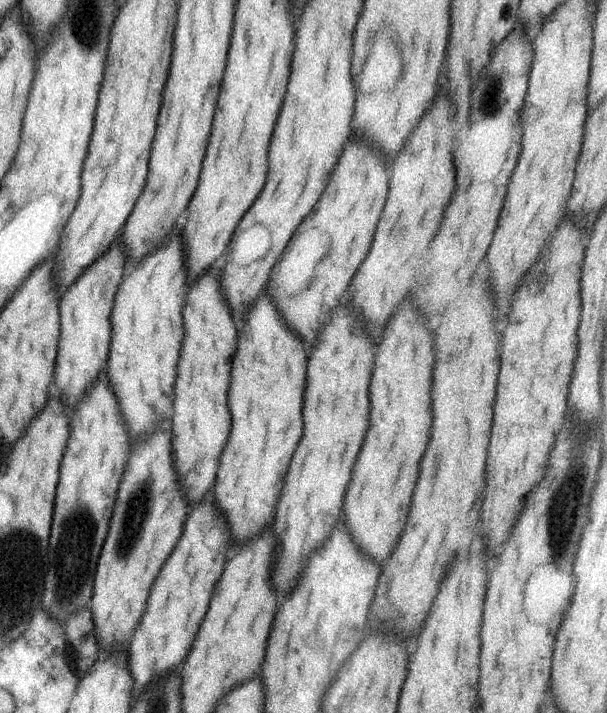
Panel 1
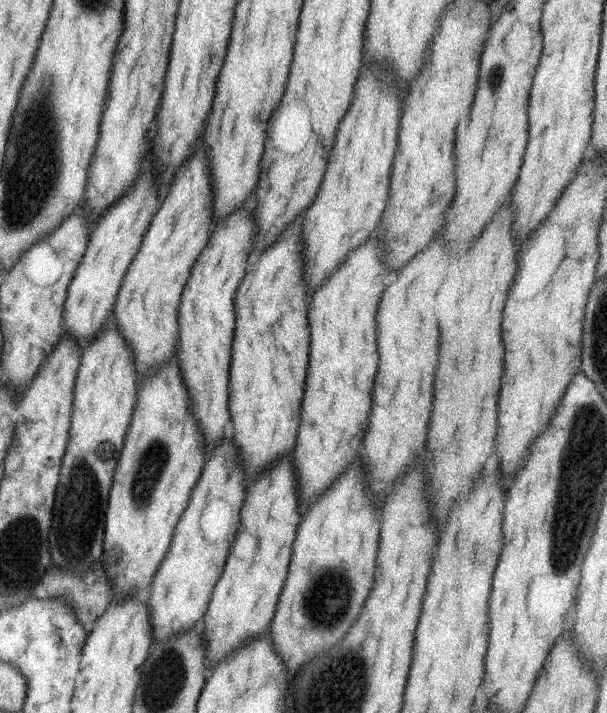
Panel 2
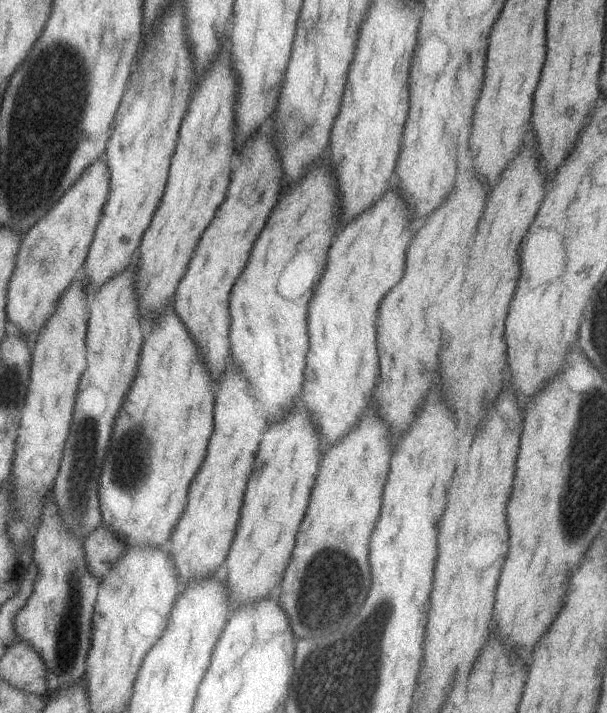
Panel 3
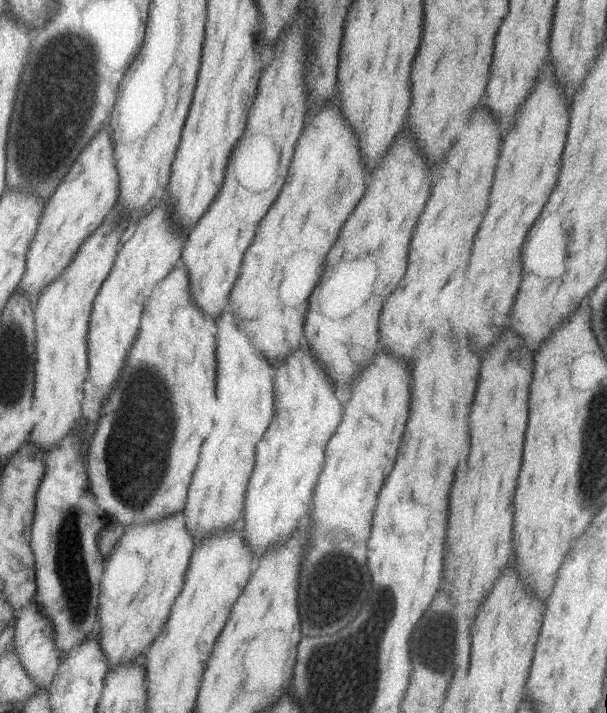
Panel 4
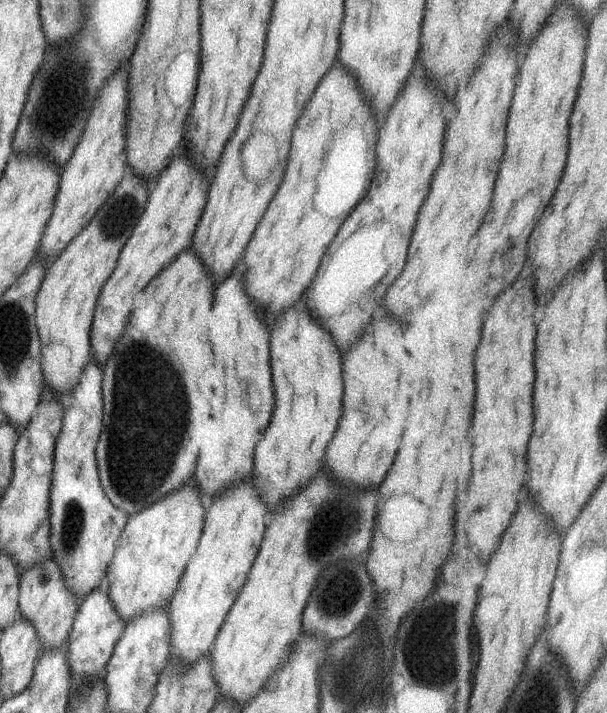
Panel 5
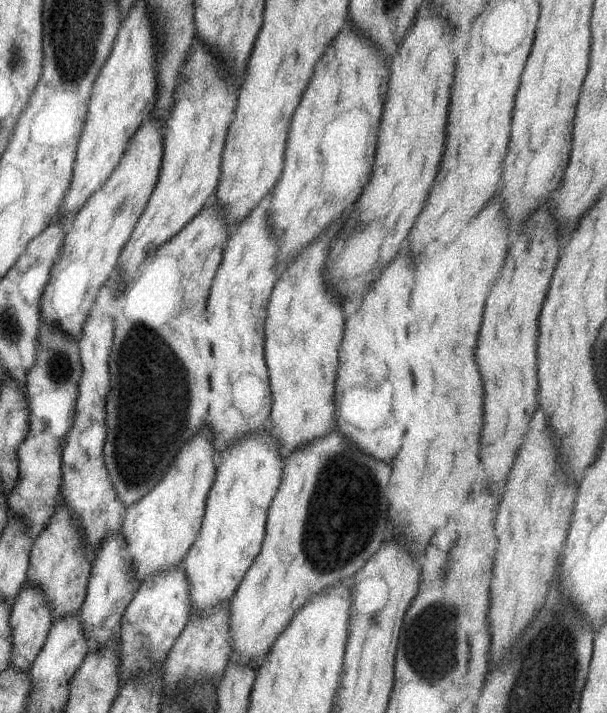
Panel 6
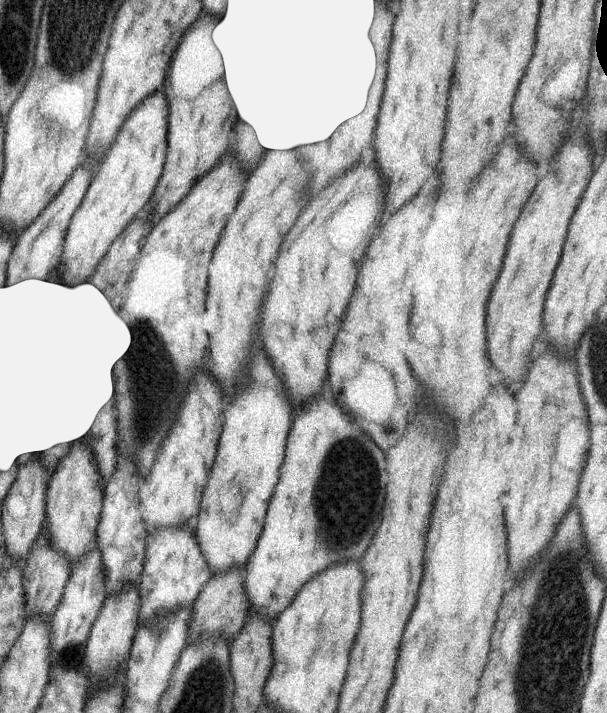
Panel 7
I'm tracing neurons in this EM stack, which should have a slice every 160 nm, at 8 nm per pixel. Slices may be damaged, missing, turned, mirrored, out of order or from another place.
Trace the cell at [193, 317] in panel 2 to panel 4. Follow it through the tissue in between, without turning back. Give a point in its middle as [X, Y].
[213, 257]

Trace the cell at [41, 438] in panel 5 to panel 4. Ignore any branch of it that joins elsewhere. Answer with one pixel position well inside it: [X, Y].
[5, 560]

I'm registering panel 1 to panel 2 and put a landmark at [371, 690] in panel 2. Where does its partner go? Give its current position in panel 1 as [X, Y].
[371, 690]

